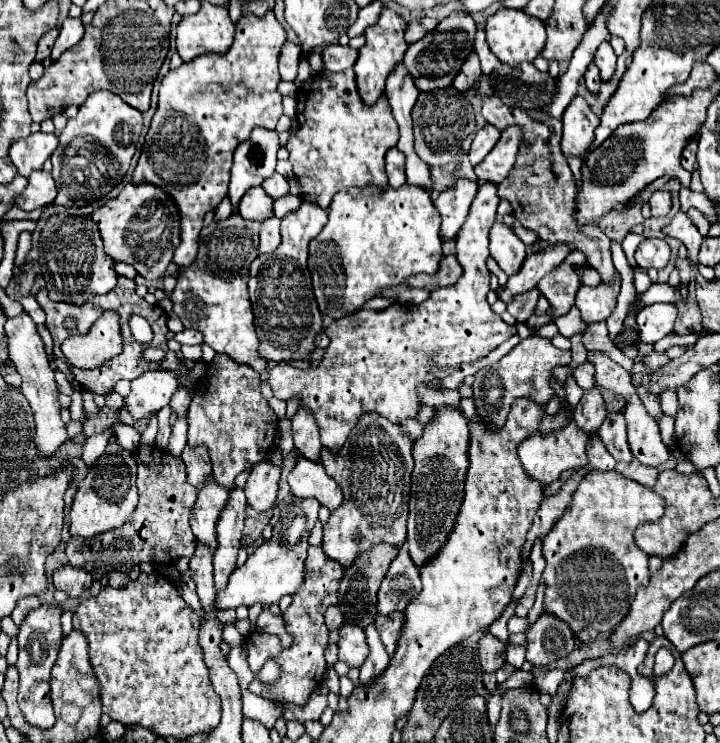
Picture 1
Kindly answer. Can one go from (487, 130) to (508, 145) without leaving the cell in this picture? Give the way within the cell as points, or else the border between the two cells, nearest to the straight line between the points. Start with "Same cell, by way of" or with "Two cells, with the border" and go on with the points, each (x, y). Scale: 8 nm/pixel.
Two cells, with the border (472, 167), (483, 163), (488, 153), (492, 151), (500, 140), (501, 132)

